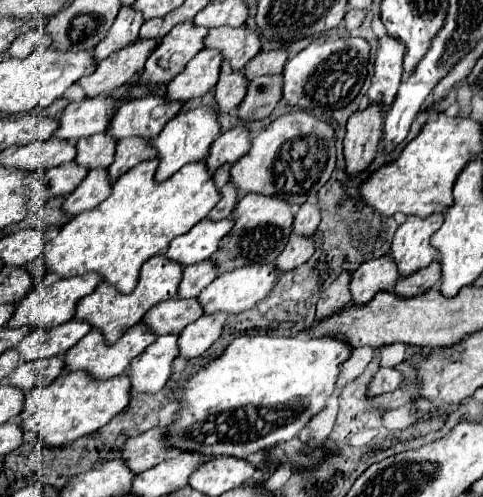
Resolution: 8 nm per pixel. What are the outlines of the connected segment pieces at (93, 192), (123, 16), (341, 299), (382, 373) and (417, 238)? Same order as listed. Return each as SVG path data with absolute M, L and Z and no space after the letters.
M88 170L82 184L78 184L78 188L70 196L66 196L62 210L70 216L78 216L106 200L112 190L112 184L108 182L106 176L108 176L106 170Z
M132 6L120 8L108 36L92 50L92 58L96 62L100 62L100 60L108 58L108 54L134 44L138 40L142 24L144 24L144 18L138 10L134 10Z
M342 272L320 296L316 318L326 318L350 304L350 272Z
M380 368L370 384L370 394L378 396L384 392L394 392L404 384L404 374L398 368Z
M430 214L430 218L414 218L408 216L404 224L398 226L394 240L392 240L392 258L398 264L400 276L408 276L412 272L418 272L420 268L428 266L430 262L434 262L438 258L438 250L434 250L434 246L430 246L430 236L442 226L444 222L444 214Z

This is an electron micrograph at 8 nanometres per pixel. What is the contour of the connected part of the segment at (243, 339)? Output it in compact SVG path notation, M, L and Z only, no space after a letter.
M240 336L236 338L220 358L216 358L214 362L210 362L210 366L206 366L204 370L200 370L196 376L192 376L186 382L184 394L180 398L180 404L184 406L178 412L178 418L170 424L170 438L172 438L172 446L180 448L180 450L198 450L204 456L238 456L238 458L248 458L254 452L262 452L274 444L286 442L296 438L296 434L306 428L306 424L312 420L312 416L316 416L318 412L322 412L328 406L328 400L336 394L336 382L340 376L340 366L350 358L352 354L352 346L336 336L322 336L322 338L300 338L300 336Z

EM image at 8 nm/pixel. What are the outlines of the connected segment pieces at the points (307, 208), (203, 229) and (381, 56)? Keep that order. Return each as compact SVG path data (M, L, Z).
M314 200L300 206L300 210L294 216L294 232L312 236L320 224L320 210Z
M232 218L218 222L198 222L190 232L174 238L166 250L166 258L180 266L190 266L202 260L208 260L222 236L226 236L232 228Z
M382 36L378 40L378 52L374 62L374 76L368 88L368 102L378 102L388 108L394 102L394 96L400 86L402 78L402 60L404 60L404 46L394 40Z

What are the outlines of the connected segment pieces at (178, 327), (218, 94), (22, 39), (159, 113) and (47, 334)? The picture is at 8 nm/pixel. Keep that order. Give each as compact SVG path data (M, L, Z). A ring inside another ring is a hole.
M172 298L166 302L156 304L146 312L142 322L156 334L180 334L190 322L198 320L202 316L202 308L198 300L180 300Z
M222 62L222 68L220 68L220 78L218 78L218 84L214 88L214 100L216 100L216 106L218 106L218 112L222 114L228 114L232 108L236 108L244 94L246 94L246 78L242 72L234 72L228 62Z
M26 32L26 34L20 34L8 48L10 56L12 58L26 58L36 46L36 32Z
M146 96L122 104L112 116L106 134L114 140L140 136L152 140L164 124L178 114L180 102L166 102L162 96Z
M70 320L70 322L50 328L50 330L34 330L30 334L26 334L26 338L18 346L14 346L14 350L20 354L22 362L64 356L68 352L68 348L72 348L90 330L92 328L88 322Z

